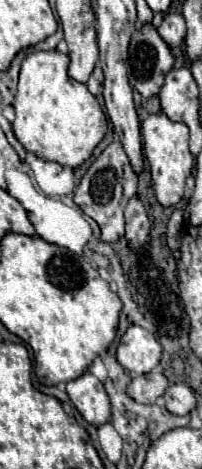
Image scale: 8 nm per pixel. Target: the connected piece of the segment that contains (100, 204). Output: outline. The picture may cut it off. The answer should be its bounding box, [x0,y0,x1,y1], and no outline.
[75,141,129,243]

